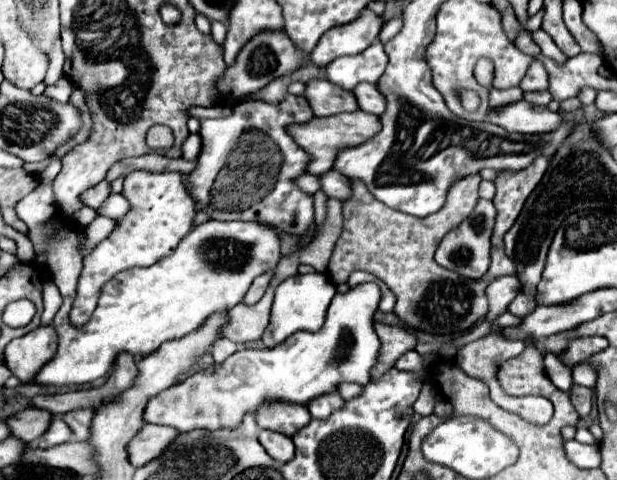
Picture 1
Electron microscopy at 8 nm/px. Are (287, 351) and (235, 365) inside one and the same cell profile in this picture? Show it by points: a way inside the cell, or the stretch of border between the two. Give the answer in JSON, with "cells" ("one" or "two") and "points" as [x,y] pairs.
{"cells":"one","points":[[257,378]]}

